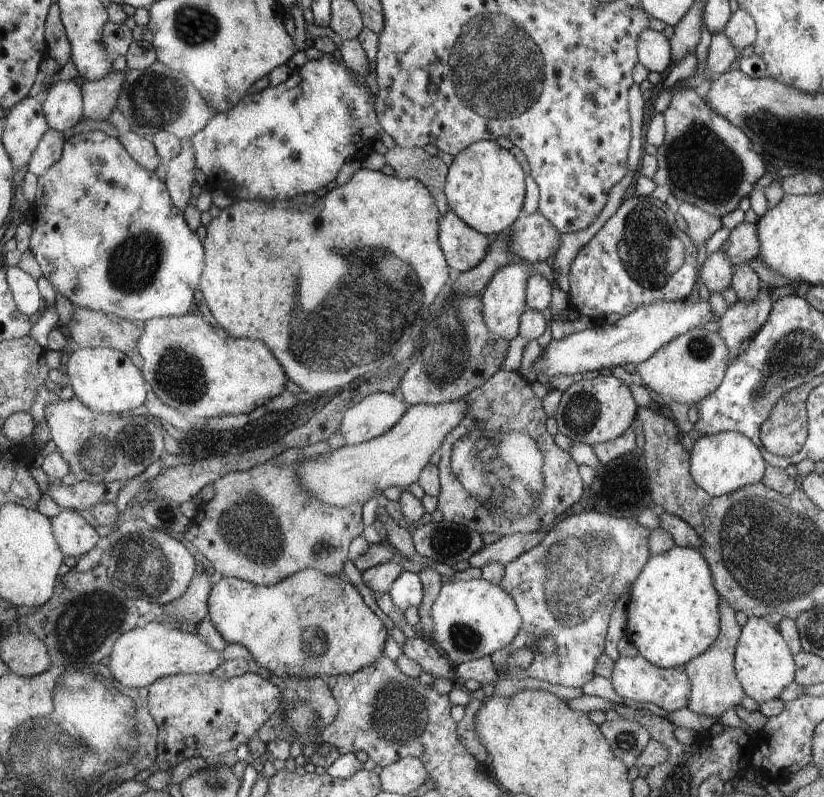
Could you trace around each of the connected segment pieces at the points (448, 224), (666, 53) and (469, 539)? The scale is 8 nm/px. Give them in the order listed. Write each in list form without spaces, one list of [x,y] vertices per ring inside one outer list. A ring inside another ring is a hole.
[[[452,209],[442,214],[439,242],[444,242],[444,250],[448,250],[452,270],[460,274],[475,269],[491,246],[491,238],[468,226]]]
[[[648,28],[638,42],[639,63],[649,70],[665,75],[672,65],[669,39],[661,32]]]
[[[446,520],[440,522],[430,521],[427,524],[420,525],[411,532],[411,536],[419,558],[424,556],[424,558],[429,558],[432,562],[448,564],[448,566],[454,566],[458,562],[468,560],[472,554],[476,554],[478,550],[482,550],[485,546],[481,534],[466,528],[466,526]]]

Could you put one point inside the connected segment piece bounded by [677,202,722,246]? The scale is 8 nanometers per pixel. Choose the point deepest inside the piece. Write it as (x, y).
(701, 225)

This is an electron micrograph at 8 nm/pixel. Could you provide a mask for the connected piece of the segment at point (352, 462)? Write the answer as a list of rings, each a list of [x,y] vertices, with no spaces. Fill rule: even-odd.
[[[463,399],[436,406],[412,405],[404,413],[402,420],[387,433],[368,442],[344,445],[328,454],[304,460],[298,468],[300,484],[320,502],[340,508],[346,508],[349,502],[360,502],[364,505],[377,493],[383,494],[390,486],[406,489],[419,480],[423,469],[430,464],[432,454],[442,448],[447,434],[463,421],[467,412],[468,403]]]

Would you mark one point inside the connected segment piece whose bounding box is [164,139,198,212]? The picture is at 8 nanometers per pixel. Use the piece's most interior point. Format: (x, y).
(180, 176)

